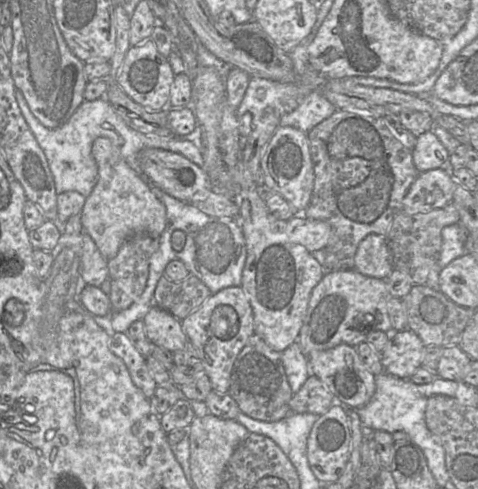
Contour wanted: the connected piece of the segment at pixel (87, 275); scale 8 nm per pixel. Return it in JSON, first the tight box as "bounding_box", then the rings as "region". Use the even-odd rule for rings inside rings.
{"bounding_box":[81,234,109,287],"region":[[[84,234],[81,252],[81,278],[90,286],[99,287],[109,279],[107,259],[101,254],[93,239]]]}

